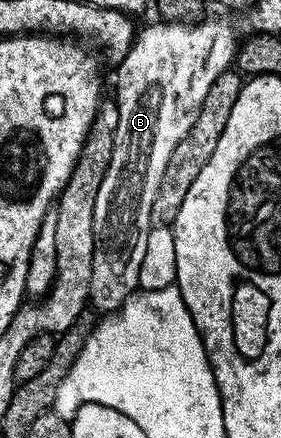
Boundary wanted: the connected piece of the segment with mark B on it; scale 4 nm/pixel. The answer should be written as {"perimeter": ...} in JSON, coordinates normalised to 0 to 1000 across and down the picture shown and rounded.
{"perimeter":[[[744,39],[676,59],[644,50],[555,46],[544,59],[480,80],[470,107],[409,153],[420,292],[406,301],[406,356],[391,356],[391,384],[377,384],[377,411],[349,429],[349,457],[335,457],[335,612],[320,621],[313,676],[324,696],[356,712],[413,712],[448,683],[488,669],[498,642],[491,612],[527,573],[527,532],[541,525],[534,475],[548,475],[548,447],[562,447],[562,420],[577,420],[577,393],[605,374],[633,320],[676,301],[747,192],[829,148],[847,112],[840,68],[783,41]]]}

